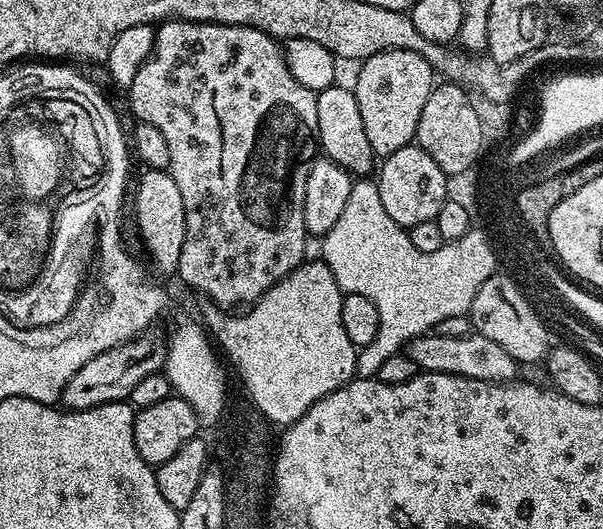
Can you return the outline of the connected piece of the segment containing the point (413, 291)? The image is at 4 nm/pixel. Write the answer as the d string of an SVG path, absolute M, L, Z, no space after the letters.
M360 178L353 183L350 198L346 198L346 207L342 209L338 222L334 222L334 226L322 237L322 244L323 263L334 274L341 292L362 294L370 298L374 306L378 306L378 338L359 349L356 354L356 376L360 378L375 377L382 362L397 355L415 336L433 331L446 318L465 315L471 309L480 287L492 277L489 273L489 268L492 268L492 253L485 247L484 239L477 235L441 243L437 252L423 252L416 248L417 241L396 224L390 214L386 214L386 206L382 206L378 186L372 178Z

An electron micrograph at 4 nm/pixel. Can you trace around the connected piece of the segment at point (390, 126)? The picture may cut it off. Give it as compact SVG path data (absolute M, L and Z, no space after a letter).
M397 48L374 54L359 68L360 73L354 83L358 111L366 125L366 138L370 138L373 153L383 158L415 141L422 106L426 106L426 98L430 98L434 87L434 69L429 60L416 52Z

